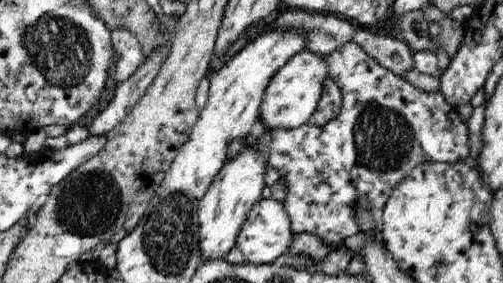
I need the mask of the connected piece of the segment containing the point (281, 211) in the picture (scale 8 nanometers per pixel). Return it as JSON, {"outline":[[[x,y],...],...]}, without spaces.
{"outline":[[[261,199],[249,212],[239,235],[236,246],[243,253],[245,262],[267,264],[278,262],[280,256],[288,252],[294,233],[291,231],[291,220],[285,211],[284,202],[275,199]]]}

